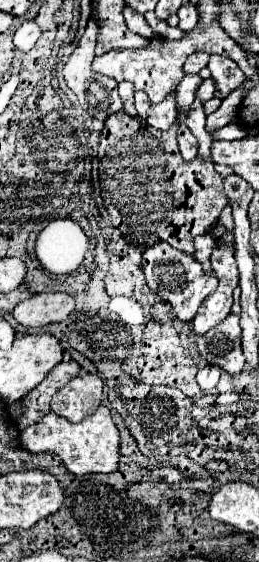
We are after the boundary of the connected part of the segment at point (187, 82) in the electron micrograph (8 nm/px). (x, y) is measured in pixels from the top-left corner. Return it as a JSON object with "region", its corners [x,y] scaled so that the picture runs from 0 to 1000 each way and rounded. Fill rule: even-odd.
{"region":[[[718,132],[687,153],[687,171],[749,171],[757,157],[780,149],[780,139],[764,132]]]}

